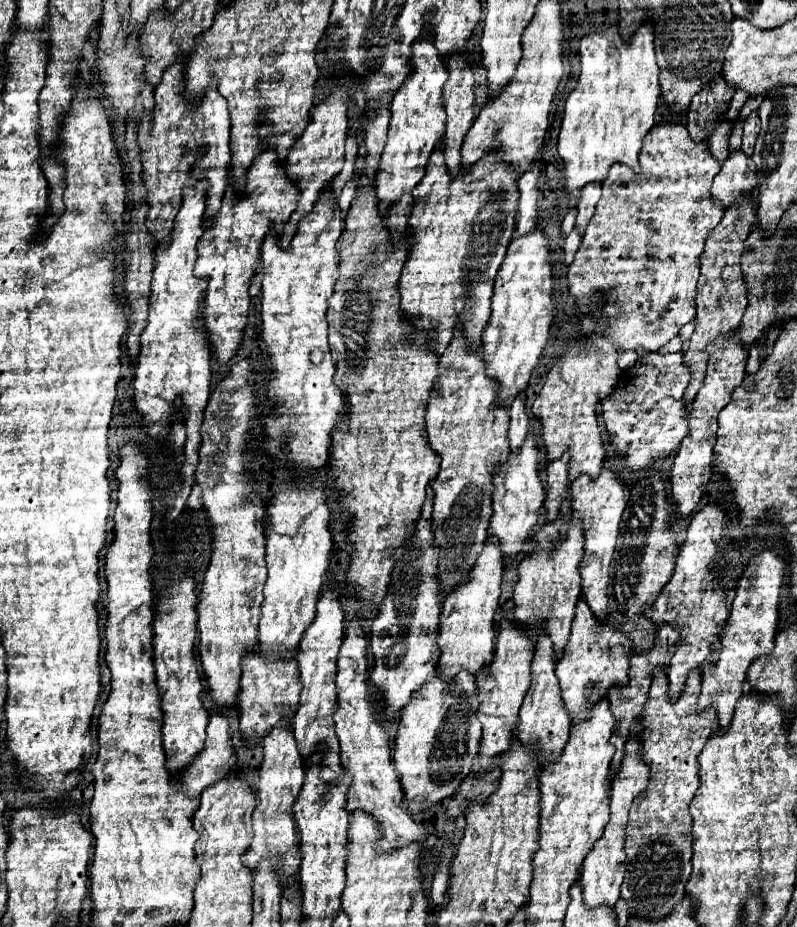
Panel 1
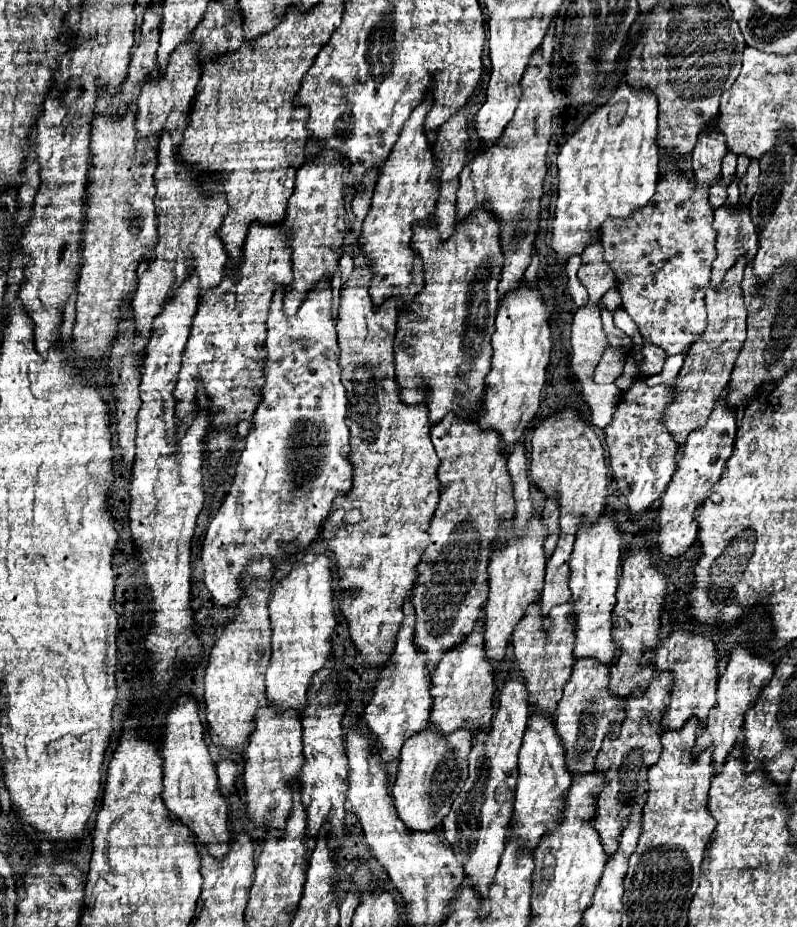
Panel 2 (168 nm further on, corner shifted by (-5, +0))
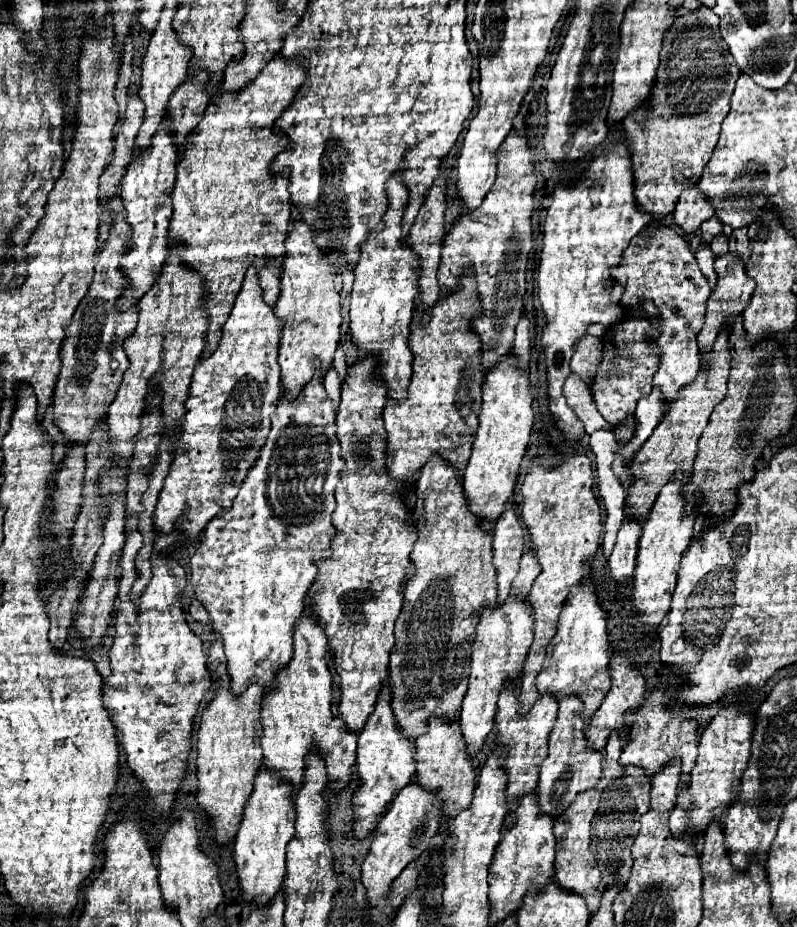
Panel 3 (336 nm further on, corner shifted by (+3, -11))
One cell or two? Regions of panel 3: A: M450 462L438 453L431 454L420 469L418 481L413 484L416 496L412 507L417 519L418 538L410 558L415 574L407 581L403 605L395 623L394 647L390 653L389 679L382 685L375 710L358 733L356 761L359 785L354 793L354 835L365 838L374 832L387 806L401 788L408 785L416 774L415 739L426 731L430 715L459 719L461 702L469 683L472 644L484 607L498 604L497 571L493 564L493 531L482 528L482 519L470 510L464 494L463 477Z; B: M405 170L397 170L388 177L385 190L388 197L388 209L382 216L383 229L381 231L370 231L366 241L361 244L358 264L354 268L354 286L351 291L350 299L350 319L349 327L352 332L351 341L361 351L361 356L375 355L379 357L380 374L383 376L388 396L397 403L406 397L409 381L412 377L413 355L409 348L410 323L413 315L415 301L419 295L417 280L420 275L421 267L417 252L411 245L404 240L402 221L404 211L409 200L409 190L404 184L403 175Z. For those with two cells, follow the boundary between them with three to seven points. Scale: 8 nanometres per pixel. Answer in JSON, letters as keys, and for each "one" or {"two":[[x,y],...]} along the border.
{"A":{"two":[[388,680],[391,685],[390,707],[395,716],[396,723],[414,741]]},"B":"one"}

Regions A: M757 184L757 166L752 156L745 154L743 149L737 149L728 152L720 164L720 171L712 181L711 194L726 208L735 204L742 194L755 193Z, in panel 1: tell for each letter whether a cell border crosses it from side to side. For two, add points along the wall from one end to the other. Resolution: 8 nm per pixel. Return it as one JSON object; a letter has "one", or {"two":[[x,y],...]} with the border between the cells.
{"A":"one"}

